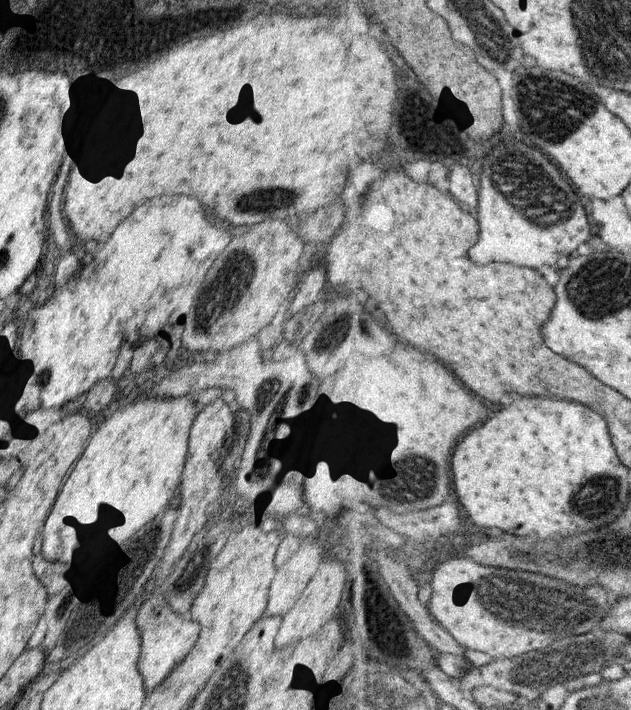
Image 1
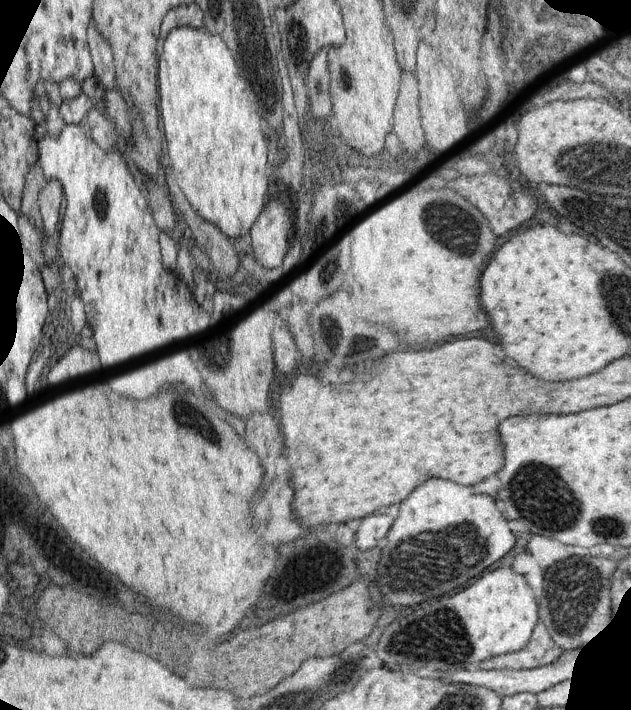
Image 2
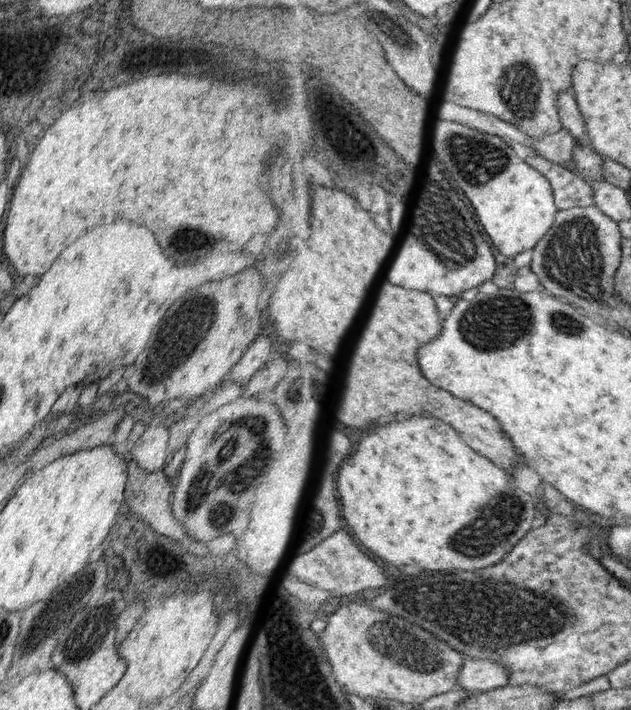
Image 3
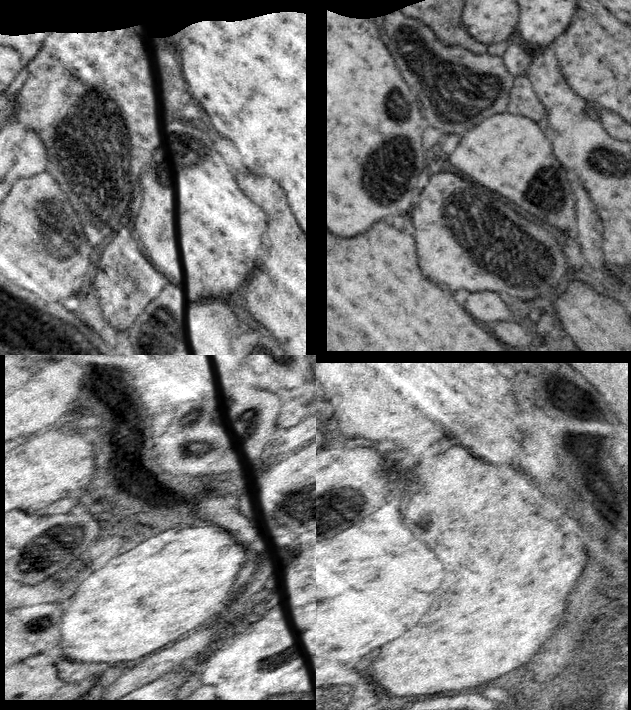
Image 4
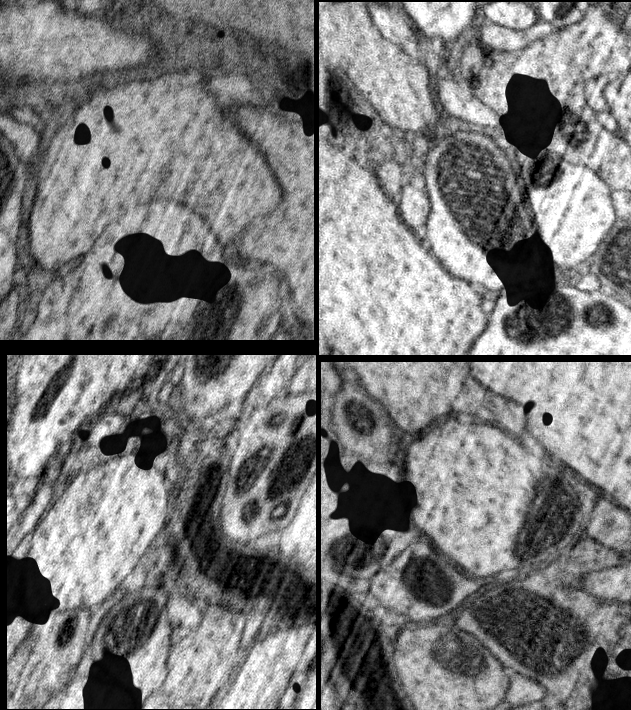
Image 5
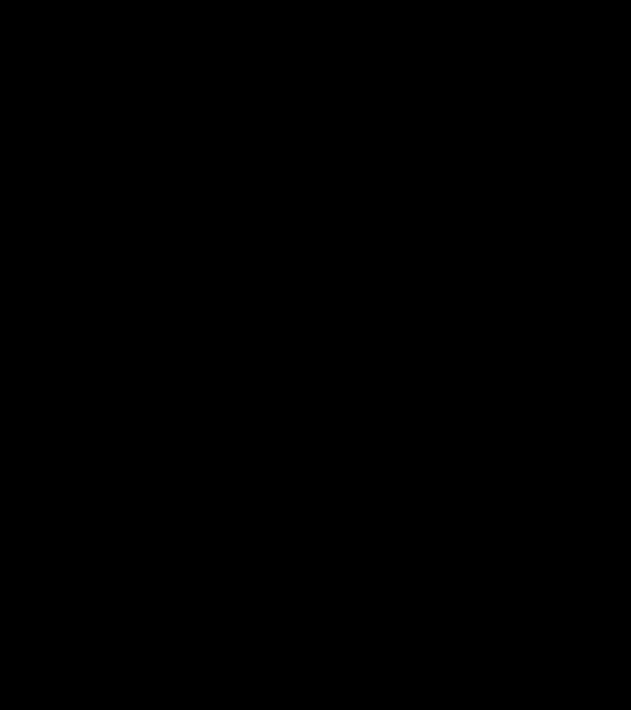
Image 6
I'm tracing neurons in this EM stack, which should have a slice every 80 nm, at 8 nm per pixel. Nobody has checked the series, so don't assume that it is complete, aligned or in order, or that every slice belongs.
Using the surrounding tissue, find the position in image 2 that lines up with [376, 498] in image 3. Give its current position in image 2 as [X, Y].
[516, 286]

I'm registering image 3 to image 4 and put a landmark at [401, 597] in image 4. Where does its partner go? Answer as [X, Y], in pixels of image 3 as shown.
[105, 253]

